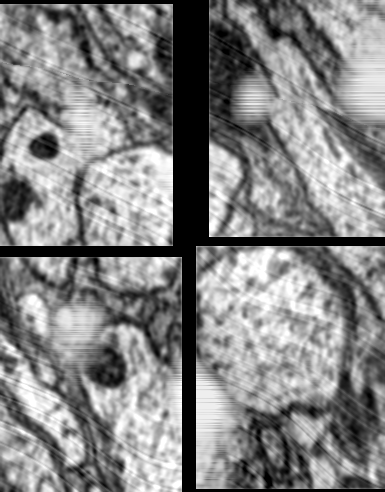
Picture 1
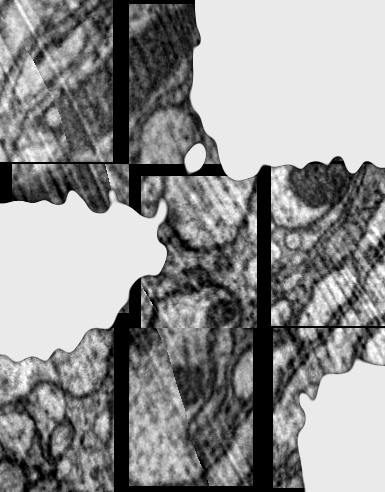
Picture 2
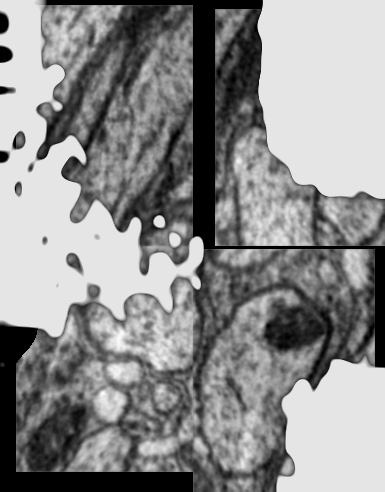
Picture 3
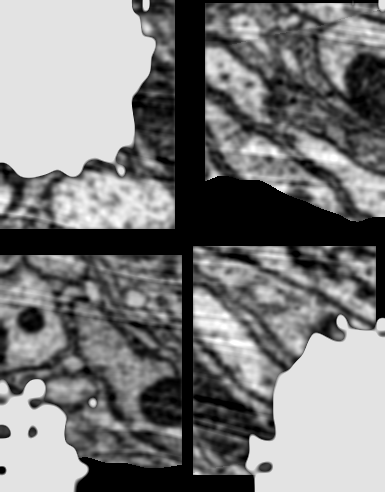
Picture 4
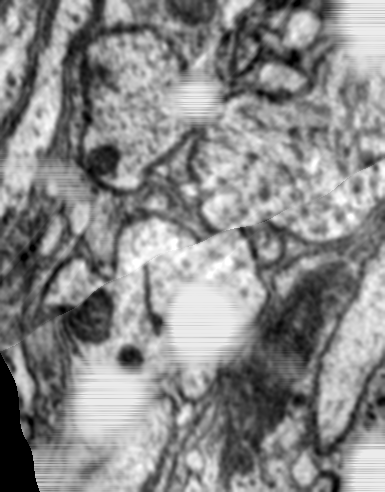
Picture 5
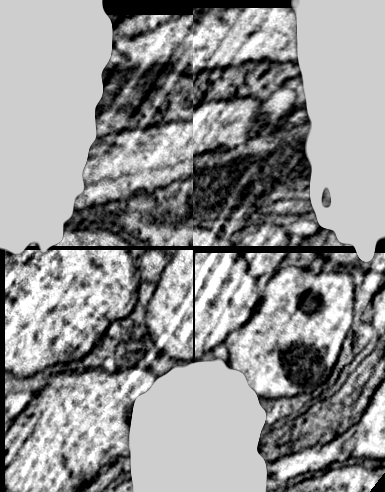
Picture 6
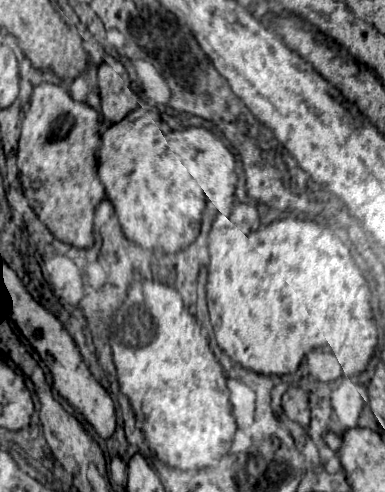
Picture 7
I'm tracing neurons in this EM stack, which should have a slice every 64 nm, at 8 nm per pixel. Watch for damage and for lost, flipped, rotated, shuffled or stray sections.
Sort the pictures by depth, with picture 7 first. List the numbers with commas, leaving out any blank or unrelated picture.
7, 3, 1, 6, 5, 4, 2

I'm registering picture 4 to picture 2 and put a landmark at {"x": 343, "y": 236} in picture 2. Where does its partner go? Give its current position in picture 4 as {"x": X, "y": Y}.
{"x": 312, "y": 109}

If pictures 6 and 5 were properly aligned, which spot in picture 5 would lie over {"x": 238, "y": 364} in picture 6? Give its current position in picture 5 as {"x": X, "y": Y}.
{"x": 87, "y": 280}

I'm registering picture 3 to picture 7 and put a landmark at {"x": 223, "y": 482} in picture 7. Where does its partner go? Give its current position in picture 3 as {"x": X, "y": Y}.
{"x": 223, "y": 485}

